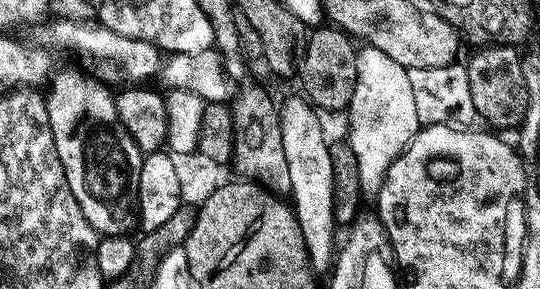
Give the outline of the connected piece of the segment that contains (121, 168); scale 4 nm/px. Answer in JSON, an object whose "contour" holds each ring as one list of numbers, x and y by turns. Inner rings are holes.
{"contour":[[64,67,51,76,47,84,48,124,50,133,54,133,54,149,58,149,58,161,62,161,62,169,66,173,66,181,70,185,70,193,74,193,74,201,78,201,78,209,82,209,82,217,92,226,97,236,123,235,129,229,128,222,134,219,134,188,140,172,142,152,135,139,120,124,116,109,116,95,108,92,102,84,91,79,84,71,76,67]]}

